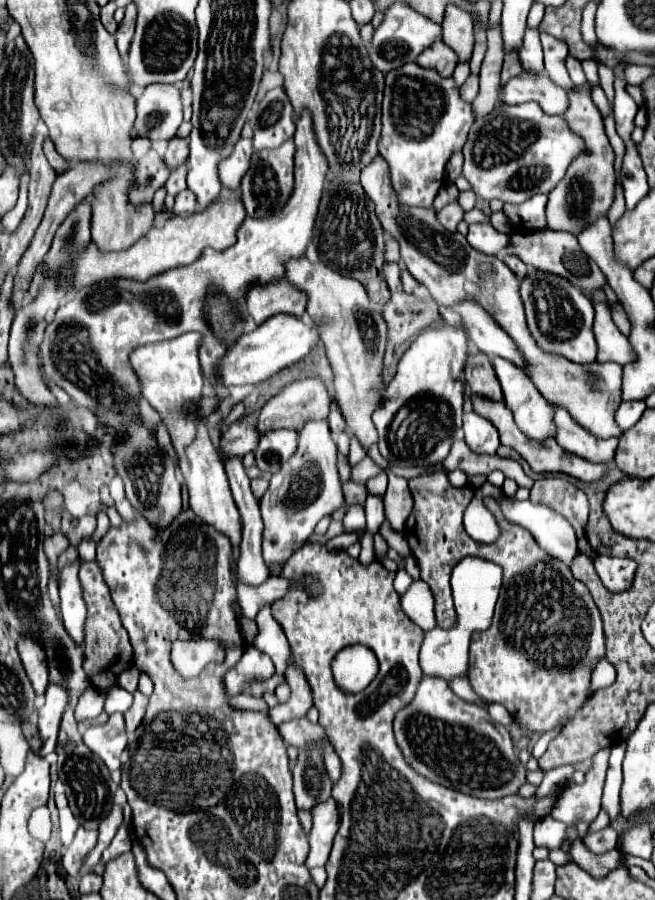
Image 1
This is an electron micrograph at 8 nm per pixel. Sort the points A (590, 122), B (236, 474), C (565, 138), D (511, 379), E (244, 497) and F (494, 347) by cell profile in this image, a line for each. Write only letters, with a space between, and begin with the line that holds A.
A
B E
C
D
F

